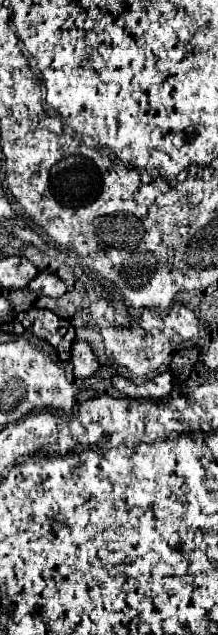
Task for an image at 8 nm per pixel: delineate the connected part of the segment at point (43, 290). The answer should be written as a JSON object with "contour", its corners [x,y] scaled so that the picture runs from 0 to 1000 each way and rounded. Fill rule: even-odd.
{"contour":[[[188,427],[161,433],[161,439],[133,446],[133,455],[161,458],[170,465],[216,465],[216,468],[289,468],[298,446],[280,446],[271,436],[252,436],[243,430]]]}

